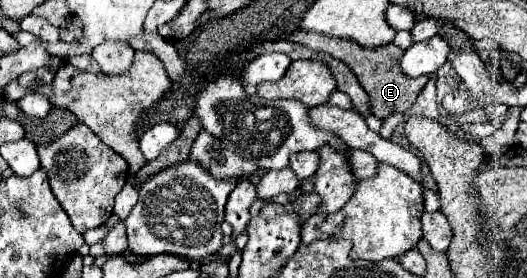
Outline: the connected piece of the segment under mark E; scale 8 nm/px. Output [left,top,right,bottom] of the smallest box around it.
[290,31,428,119]

